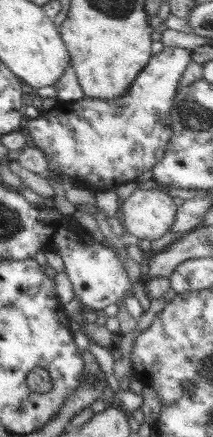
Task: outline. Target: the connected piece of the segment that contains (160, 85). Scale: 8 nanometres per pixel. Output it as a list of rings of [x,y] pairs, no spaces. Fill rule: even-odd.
[[[165,47],[150,58],[147,66],[134,78],[128,92],[114,100],[84,97],[77,101],[56,101],[48,110],[40,110],[38,117],[28,118],[27,128],[32,145],[40,149],[48,159],[47,175],[59,181],[70,180],[90,191],[110,191],[118,186],[136,180],[140,174],[164,157],[168,141],[172,137],[172,104],[183,72],[191,62],[193,52],[186,48]]]

